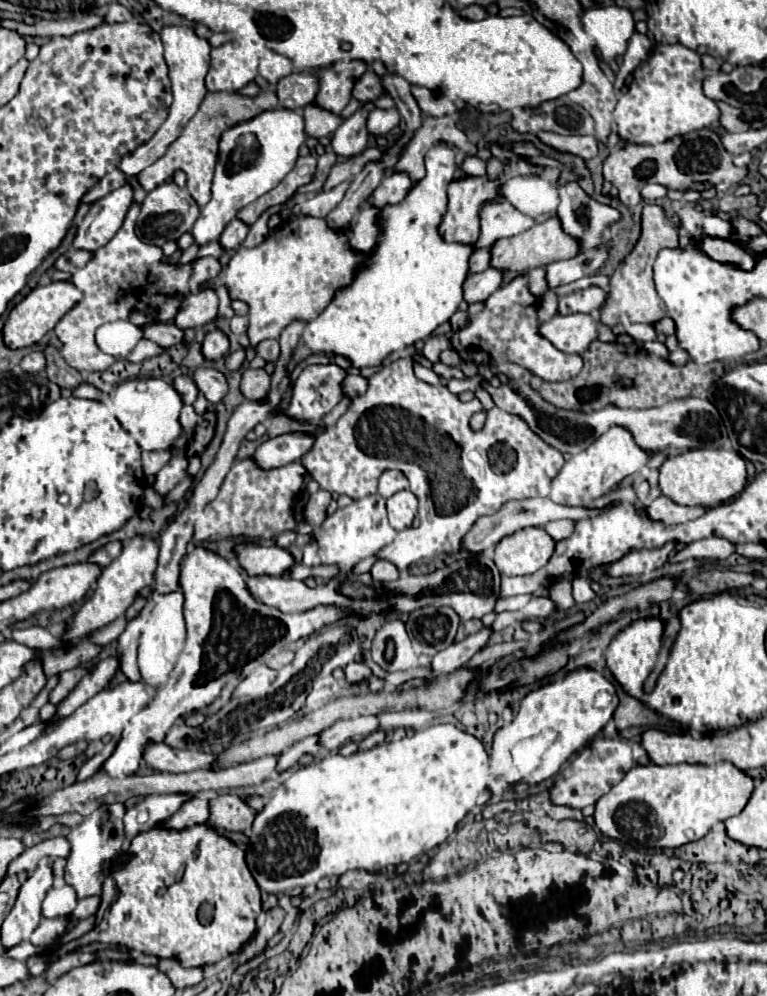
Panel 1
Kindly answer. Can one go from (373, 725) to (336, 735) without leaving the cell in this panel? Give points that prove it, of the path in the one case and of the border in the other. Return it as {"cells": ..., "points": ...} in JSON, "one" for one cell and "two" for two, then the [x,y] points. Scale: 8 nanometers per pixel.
{"cells":"one","points":[[355,727]]}

